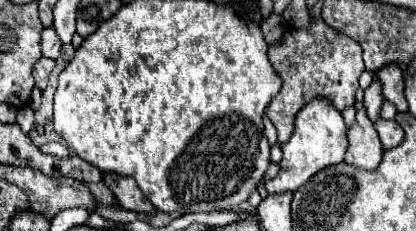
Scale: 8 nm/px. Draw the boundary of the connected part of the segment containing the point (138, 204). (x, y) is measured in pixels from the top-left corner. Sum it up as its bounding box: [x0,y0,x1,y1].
[103,172,155,214]

